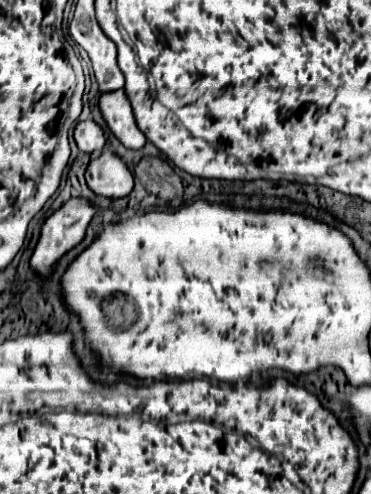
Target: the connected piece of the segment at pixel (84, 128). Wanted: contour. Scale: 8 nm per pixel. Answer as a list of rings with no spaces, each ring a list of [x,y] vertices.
[[[92,118],[90,120],[82,120],[82,122],[76,124],[76,128],[74,128],[74,140],[76,140],[76,144],[78,144],[80,150],[90,152],[94,156],[98,156],[102,152],[104,142],[106,142],[102,128]]]

